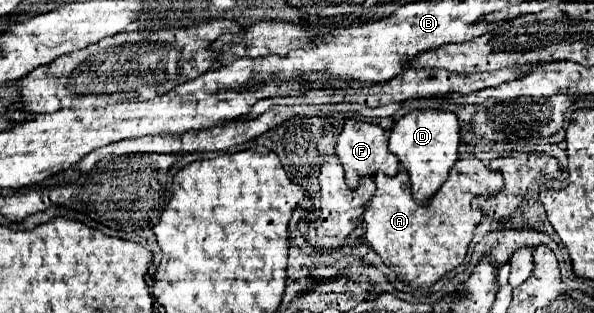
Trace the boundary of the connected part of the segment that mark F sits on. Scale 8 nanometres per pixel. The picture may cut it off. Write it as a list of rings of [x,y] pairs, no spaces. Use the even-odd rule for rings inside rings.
[[[347,118],[343,124],[343,130],[337,138],[337,156],[341,160],[341,166],[345,168],[345,180],[349,186],[357,186],[359,184],[359,176],[371,176],[379,170],[383,170],[385,174],[397,174],[399,172],[399,162],[393,156],[393,152],[389,152],[387,148],[387,132],[371,122],[363,122],[357,118]]]

